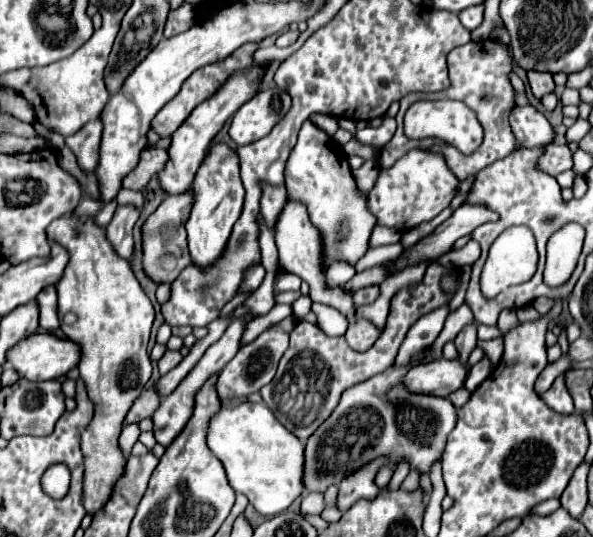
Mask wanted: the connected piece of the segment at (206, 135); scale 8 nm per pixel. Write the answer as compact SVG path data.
M254 65L254 67L250 67L250 71L246 71L246 75L234 75L234 79L230 79L230 83L224 83L222 89L218 89L218 93L212 95L212 99L208 99L206 103L200 103L192 111L190 119L186 119L186 123L182 123L182 127L178 127L178 131L172 135L172 147L168 151L170 161L166 163L164 171L158 175L160 185L166 193L176 195L176 193L182 193L182 191L192 187L194 175L196 175L202 159L206 157L210 141L222 129L226 119L232 117L256 93L258 85L262 83L264 73L266 73L266 69L262 65Z

